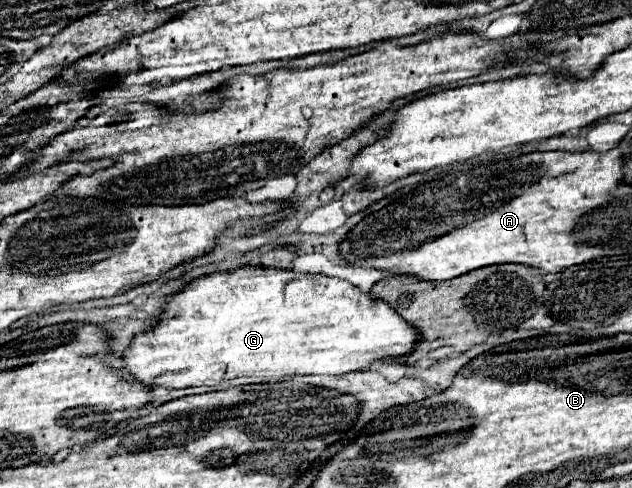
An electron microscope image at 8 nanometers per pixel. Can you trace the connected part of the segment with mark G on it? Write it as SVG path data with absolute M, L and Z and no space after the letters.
M239 266L233 272L213 272L199 276L197 280L189 282L183 290L167 296L167 304L163 312L157 318L157 324L151 330L139 332L133 336L129 348L123 350L121 364L123 370L131 374L135 382L141 382L145 386L163 386L163 388L189 388L189 386L207 386L215 388L219 384L225 384L233 380L235 376L267 376L267 378L283 378L283 376L293 376L293 374L345 374L353 370L365 368L369 362L377 360L387 360L395 356L403 356L413 350L413 344L419 340L417 330L411 328L401 316L395 316L395 312L381 300L373 300L369 294L363 294L357 286L351 282L345 282L341 278L329 278L321 274L303 274L295 270L285 270L285 268L275 268L275 266Z

